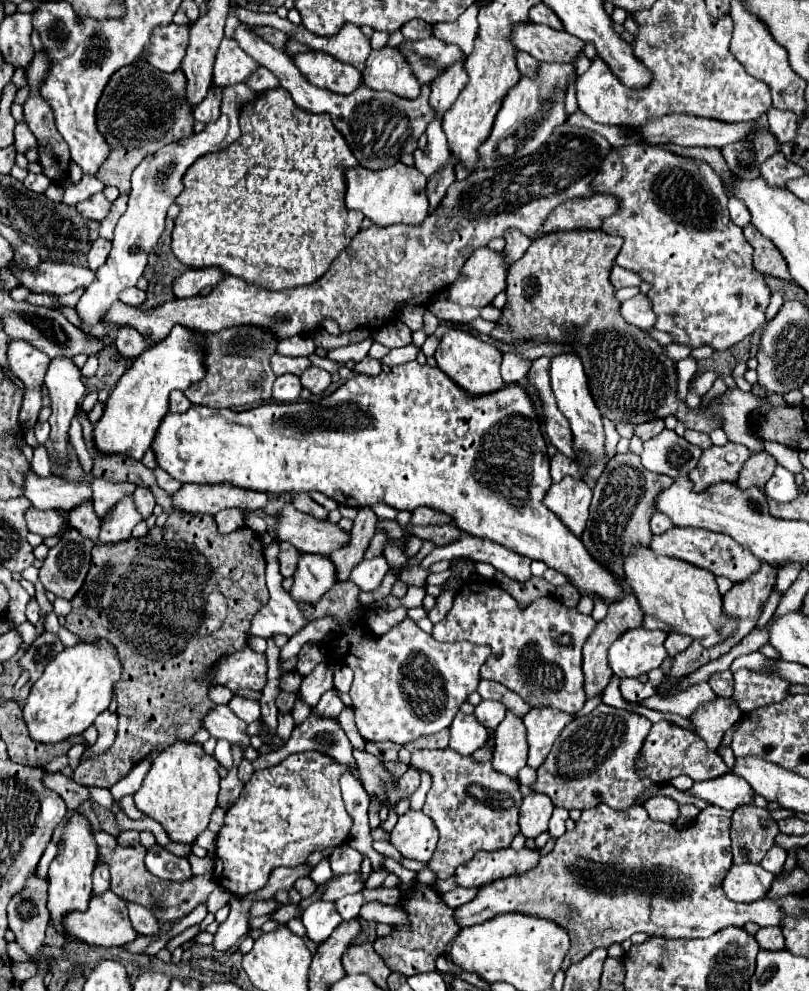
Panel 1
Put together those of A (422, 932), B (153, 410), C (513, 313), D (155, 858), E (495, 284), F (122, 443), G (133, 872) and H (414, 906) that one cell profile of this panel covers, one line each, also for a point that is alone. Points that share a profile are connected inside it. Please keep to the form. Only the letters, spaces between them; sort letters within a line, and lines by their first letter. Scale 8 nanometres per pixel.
A H
B F
C
D
E
G

